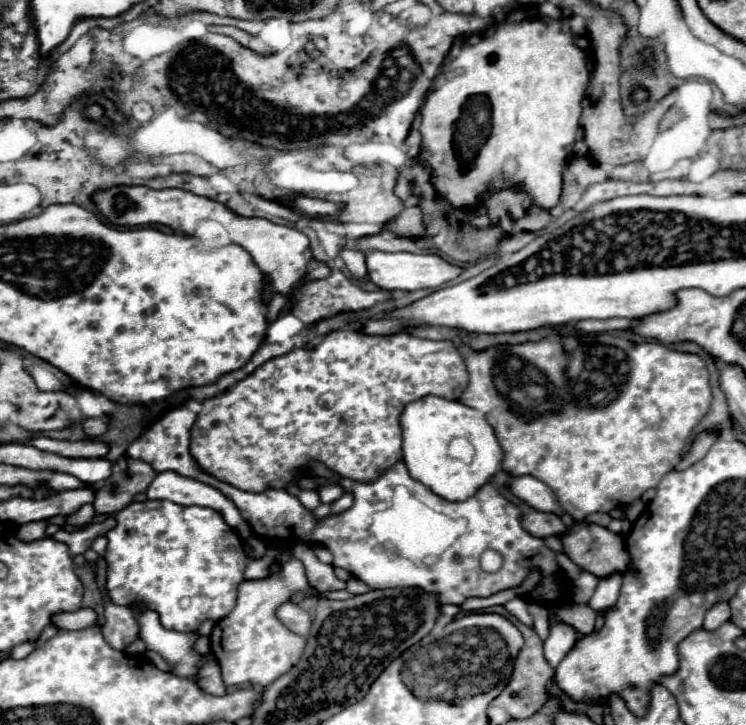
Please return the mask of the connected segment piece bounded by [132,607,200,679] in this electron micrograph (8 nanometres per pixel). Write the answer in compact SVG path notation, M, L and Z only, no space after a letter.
M136 607L132 609L140 623L140 639L146 643L146 647L150 651L160 653L174 667L174 675L196 679L196 663L200 659L200 655L192 649L196 635L168 631L160 625L158 615L154 611L138 611Z

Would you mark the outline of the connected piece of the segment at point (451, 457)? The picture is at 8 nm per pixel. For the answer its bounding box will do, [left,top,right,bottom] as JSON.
[402,397,504,501]

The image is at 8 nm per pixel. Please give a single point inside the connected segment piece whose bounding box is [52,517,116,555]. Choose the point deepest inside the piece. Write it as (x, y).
(78, 541)

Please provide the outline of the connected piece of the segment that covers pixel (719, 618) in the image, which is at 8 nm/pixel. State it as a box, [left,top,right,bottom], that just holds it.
[702,603,730,631]

